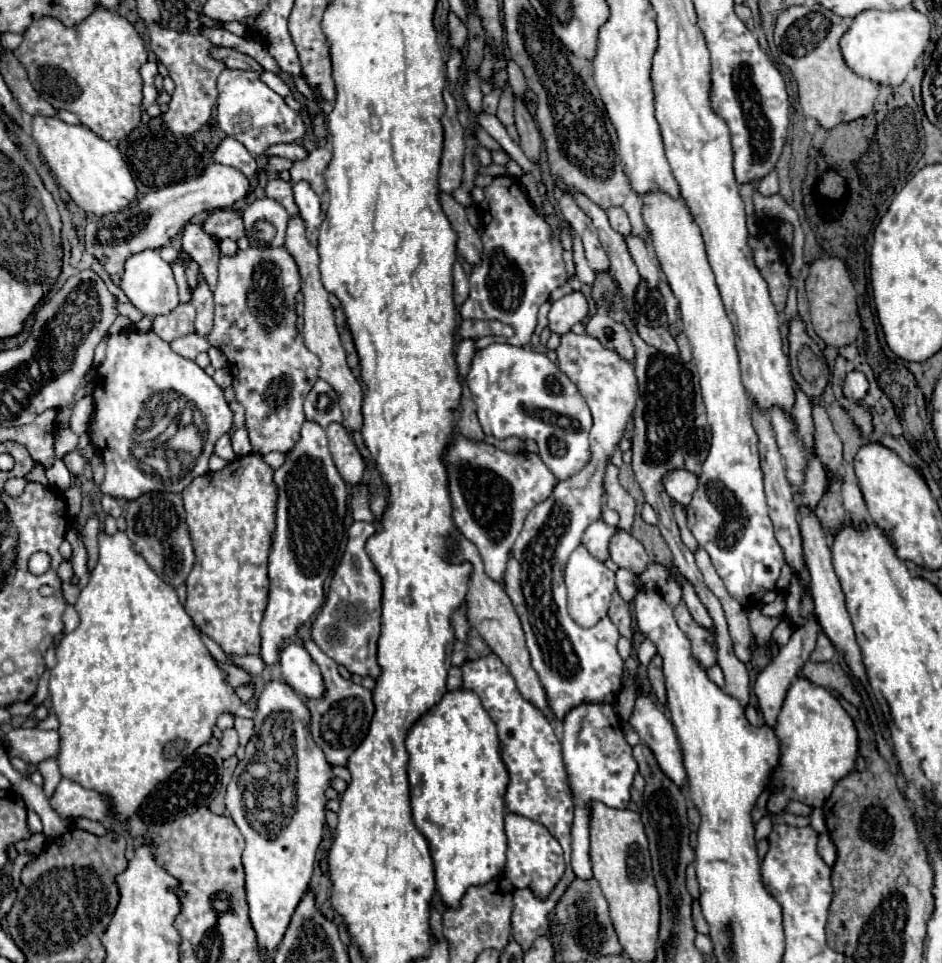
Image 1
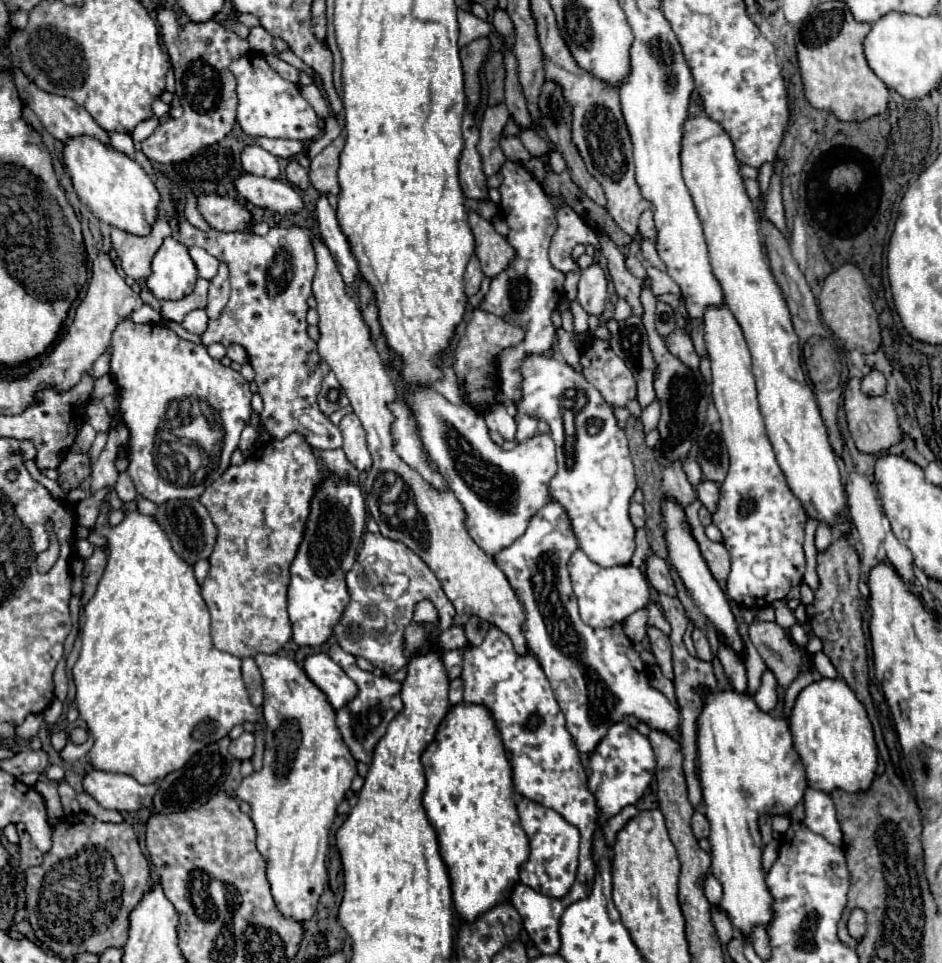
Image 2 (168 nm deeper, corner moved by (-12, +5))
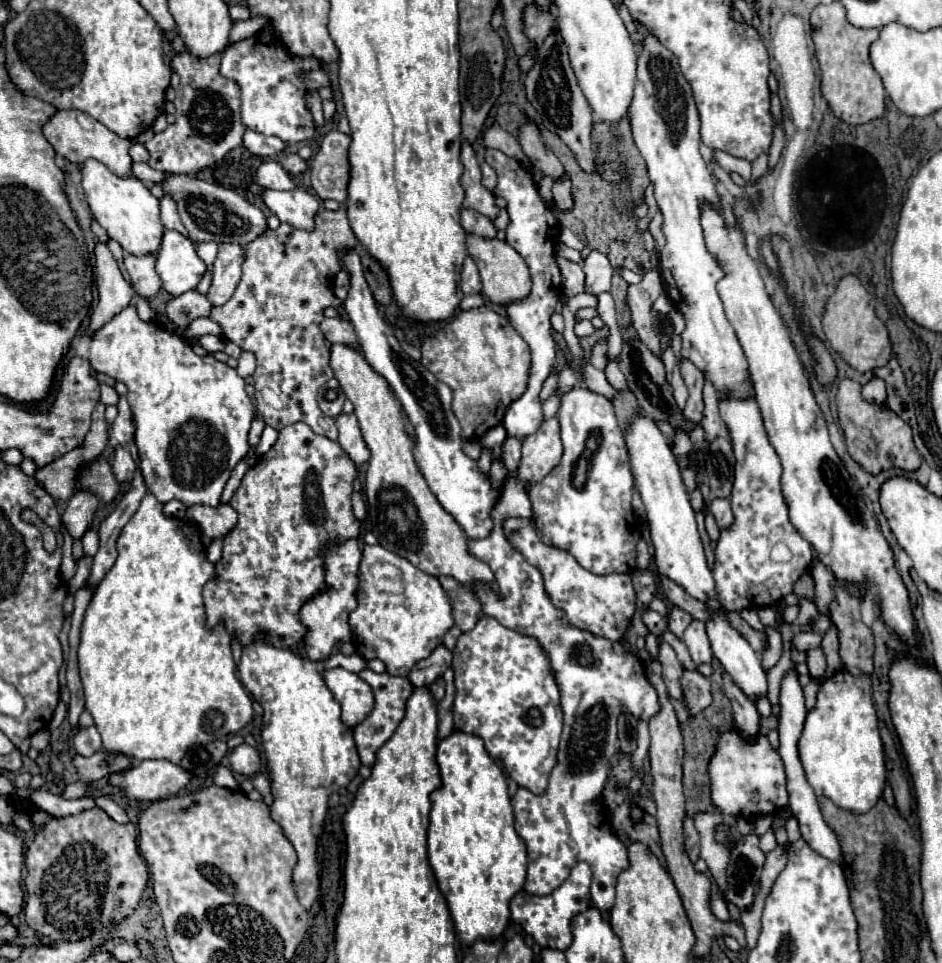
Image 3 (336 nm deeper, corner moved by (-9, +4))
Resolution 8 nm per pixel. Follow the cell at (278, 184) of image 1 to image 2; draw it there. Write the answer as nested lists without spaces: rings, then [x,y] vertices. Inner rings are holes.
[[[291,160],[287,170],[285,170],[285,176],[287,176],[287,182],[301,188],[301,190],[307,190],[309,188],[309,178],[307,178],[307,170],[299,166],[297,160]]]

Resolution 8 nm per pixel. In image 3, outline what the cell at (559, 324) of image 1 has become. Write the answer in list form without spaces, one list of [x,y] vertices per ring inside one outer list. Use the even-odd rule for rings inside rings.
[[[590,251],[588,259],[584,261],[584,273],[586,273],[586,293],[600,295],[604,291],[610,291],[612,267],[604,253]]]

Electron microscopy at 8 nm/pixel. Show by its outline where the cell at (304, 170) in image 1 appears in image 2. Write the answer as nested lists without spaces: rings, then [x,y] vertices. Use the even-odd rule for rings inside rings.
[[[339,136],[335,138],[323,152],[319,152],[309,168],[309,180],[313,188],[321,194],[339,194],[339,184],[337,184],[337,168],[339,168],[339,154],[343,150],[345,138]]]

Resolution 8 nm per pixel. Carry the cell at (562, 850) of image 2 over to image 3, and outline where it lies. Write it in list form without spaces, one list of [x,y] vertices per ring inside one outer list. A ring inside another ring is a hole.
[[[512,437],[506,439],[502,459],[504,459],[504,465],[508,469],[508,475],[504,481],[502,495],[500,495],[498,503],[494,505],[494,509],[490,511],[490,517],[494,523],[492,533],[484,539],[468,539],[468,551],[478,561],[486,561],[490,565],[494,579],[496,579],[496,585],[498,585],[498,591],[484,591],[482,583],[472,585],[474,595],[478,597],[484,615],[494,617],[496,621],[500,621],[508,629],[520,631],[524,635],[532,635],[540,641],[540,645],[544,647],[544,651],[552,663],[552,671],[554,671],[556,683],[560,687],[560,695],[562,695],[564,729],[562,729],[556,765],[550,771],[548,787],[542,795],[536,795],[536,793],[528,791],[526,787],[518,787],[518,791],[512,797],[514,821],[516,821],[514,829],[524,839],[526,849],[528,849],[528,875],[526,875],[524,891],[528,891],[532,895],[548,895],[556,887],[560,887],[560,883],[568,877],[570,869],[578,861],[586,861],[592,869],[590,903],[592,903],[592,907],[596,907],[602,913],[602,917],[608,919],[610,907],[614,905],[616,877],[624,869],[630,867],[628,849],[618,839],[616,831],[612,831],[608,811],[602,805],[602,791],[604,791],[606,781],[608,781],[608,765],[610,765],[610,761],[618,749],[618,745],[616,745],[616,715],[621,711],[629,712],[640,720],[647,720],[652,715],[656,715],[656,711],[660,711],[660,703],[658,703],[658,695],[656,695],[654,687],[646,679],[646,671],[644,671],[642,661],[634,653],[628,653],[622,647],[622,643],[618,643],[618,641],[614,643],[608,639],[600,639],[588,631],[580,631],[580,629],[568,625],[562,619],[562,611],[552,607],[552,601],[548,599],[548,595],[544,591],[544,581],[542,581],[540,571],[536,571],[536,567],[532,567],[518,551],[512,551],[512,547],[504,535],[502,521],[506,517],[528,517],[528,519],[532,519],[532,507],[528,501],[529,487],[527,483],[516,479],[516,473],[520,467],[520,447],[522,447],[520,439],[512,439]]]

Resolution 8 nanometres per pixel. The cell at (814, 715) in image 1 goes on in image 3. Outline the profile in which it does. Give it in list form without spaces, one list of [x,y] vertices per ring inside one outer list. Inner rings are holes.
[[[846,669],[834,673],[818,691],[818,701],[814,711],[808,713],[804,731],[800,735],[800,761],[806,771],[806,779],[816,795],[832,799],[838,807],[848,809],[856,815],[868,813],[884,793],[886,785],[886,765],[884,765],[884,747],[878,731],[878,715],[872,703],[872,687],[866,675],[852,675]]]

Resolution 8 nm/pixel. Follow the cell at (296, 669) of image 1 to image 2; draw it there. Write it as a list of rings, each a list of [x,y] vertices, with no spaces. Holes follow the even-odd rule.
[[[325,652],[311,654],[303,660],[303,670],[309,680],[325,692],[329,704],[333,708],[343,708],[357,694],[355,682],[337,666]]]

